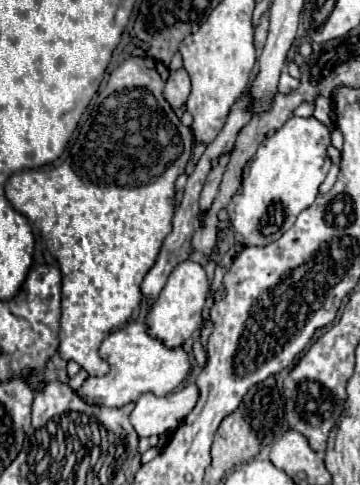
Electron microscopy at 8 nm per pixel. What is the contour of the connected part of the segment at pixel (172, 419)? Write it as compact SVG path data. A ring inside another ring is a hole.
M188 384L186 388L162 398L146 392L134 402L130 422L140 438L162 436L164 432L174 430L190 414L196 406L196 398L196 384Z

